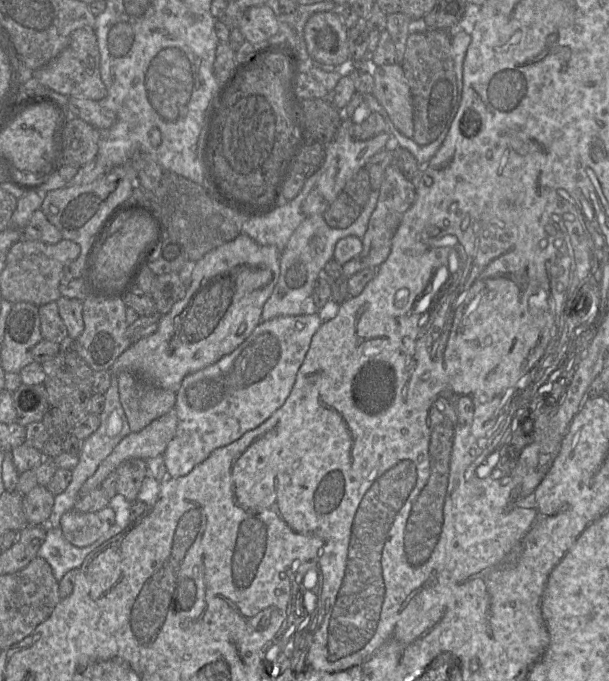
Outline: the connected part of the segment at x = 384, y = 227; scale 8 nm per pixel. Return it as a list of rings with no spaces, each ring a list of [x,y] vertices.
[[[388,166],[379,189],[376,207],[370,216],[366,233],[361,239],[362,251],[342,266],[342,276],[349,278],[366,268],[378,268],[388,258],[393,236],[415,197],[416,190],[413,181],[407,179],[396,166]]]

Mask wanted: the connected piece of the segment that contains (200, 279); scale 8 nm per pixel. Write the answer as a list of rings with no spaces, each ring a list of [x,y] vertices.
[[[239,234],[235,239],[213,249],[196,262],[192,271],[191,283],[186,290],[184,298],[177,301],[168,313],[161,316],[158,328],[153,334],[146,336],[135,343],[132,343],[123,352],[112,364],[111,368],[109,369],[110,372],[117,375],[122,371],[129,371],[147,383],[176,393],[179,390],[182,380],[185,376],[214,364],[225,355],[233,352],[251,335],[254,329],[262,322],[261,314],[263,306],[267,299],[270,297],[278,281],[279,275],[280,251],[273,245],[262,245],[257,243],[247,234]]]

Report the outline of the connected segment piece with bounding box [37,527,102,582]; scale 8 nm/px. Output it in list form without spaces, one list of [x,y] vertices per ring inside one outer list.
[[[47,527],[46,539],[39,548],[37,557],[48,562],[59,582],[71,569],[79,569],[86,556],[101,545],[101,541],[95,541],[86,547],[76,547],[65,539],[60,527]]]

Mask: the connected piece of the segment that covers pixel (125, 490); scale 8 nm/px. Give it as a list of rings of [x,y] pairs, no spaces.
[[[132,458],[122,462],[117,469],[117,493],[128,502],[138,500],[138,494],[146,477],[147,462],[139,458]]]

